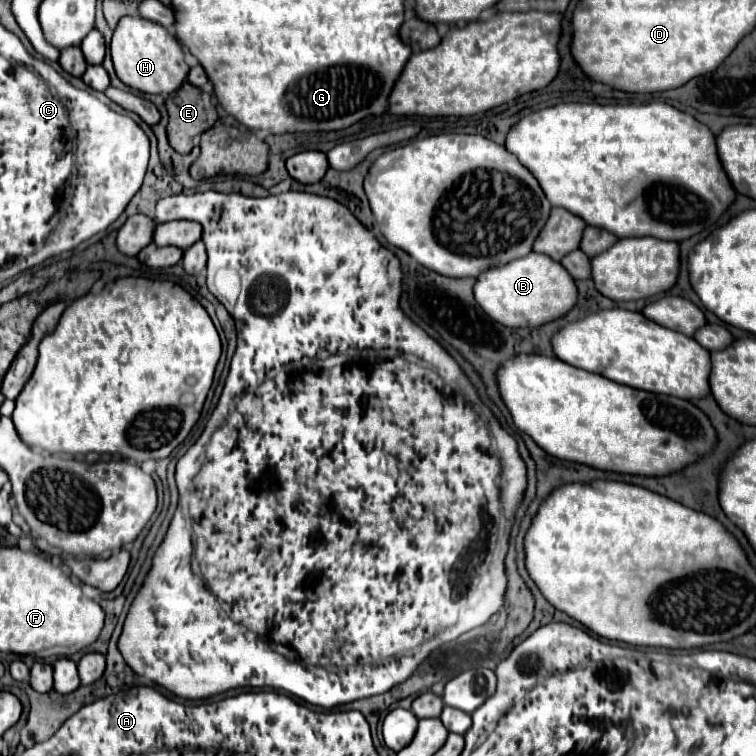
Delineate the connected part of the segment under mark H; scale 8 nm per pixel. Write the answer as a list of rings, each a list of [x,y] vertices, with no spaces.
[[[124,16],[118,22],[110,44],[110,54],[116,76],[126,86],[146,94],[170,94],[178,90],[190,70],[184,62],[184,50],[180,40],[160,24],[144,20],[140,16]]]

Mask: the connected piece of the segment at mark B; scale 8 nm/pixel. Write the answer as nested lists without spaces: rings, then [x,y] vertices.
[[[530,252],[504,266],[494,266],[482,272],[474,284],[474,298],[484,312],[496,322],[510,328],[536,328],[554,318],[564,316],[576,304],[576,286],[566,268],[550,260],[546,254]]]

